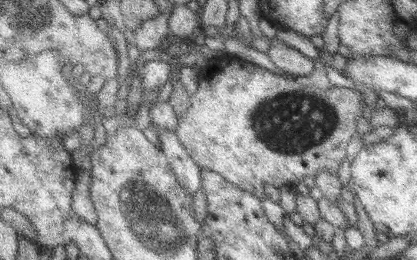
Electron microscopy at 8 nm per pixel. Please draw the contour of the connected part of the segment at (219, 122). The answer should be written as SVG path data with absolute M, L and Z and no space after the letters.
M230 56L208 57L198 74L199 80L196 91L188 96L187 109L182 113L182 116L176 118L176 126L172 132L175 134L177 142L184 147L185 154L199 167L200 171L206 170L215 173L222 179L225 179L230 185L252 194L259 200L265 196L263 185L271 185L271 187L279 190L285 184L296 185L302 182L304 177L314 178L317 172L323 170L335 174L339 165L346 157L346 147L349 138L356 134L356 119L359 115L366 114L361 95L353 88L325 86L324 89L317 89L310 85L301 85L300 82L285 79L283 75L269 72L269 70L260 68L251 62L231 60Z

